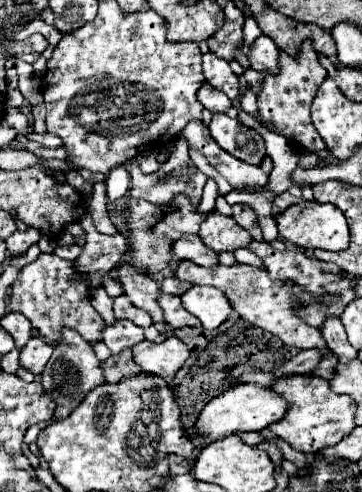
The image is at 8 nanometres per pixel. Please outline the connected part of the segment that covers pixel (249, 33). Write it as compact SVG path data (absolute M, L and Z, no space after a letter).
M247 16L247 18L245 18L245 24L243 24L243 38L245 38L245 42L247 42L247 44L253 42L253 38L257 38L257 34L261 36L261 30L259 30L255 18L253 18L253 16Z

